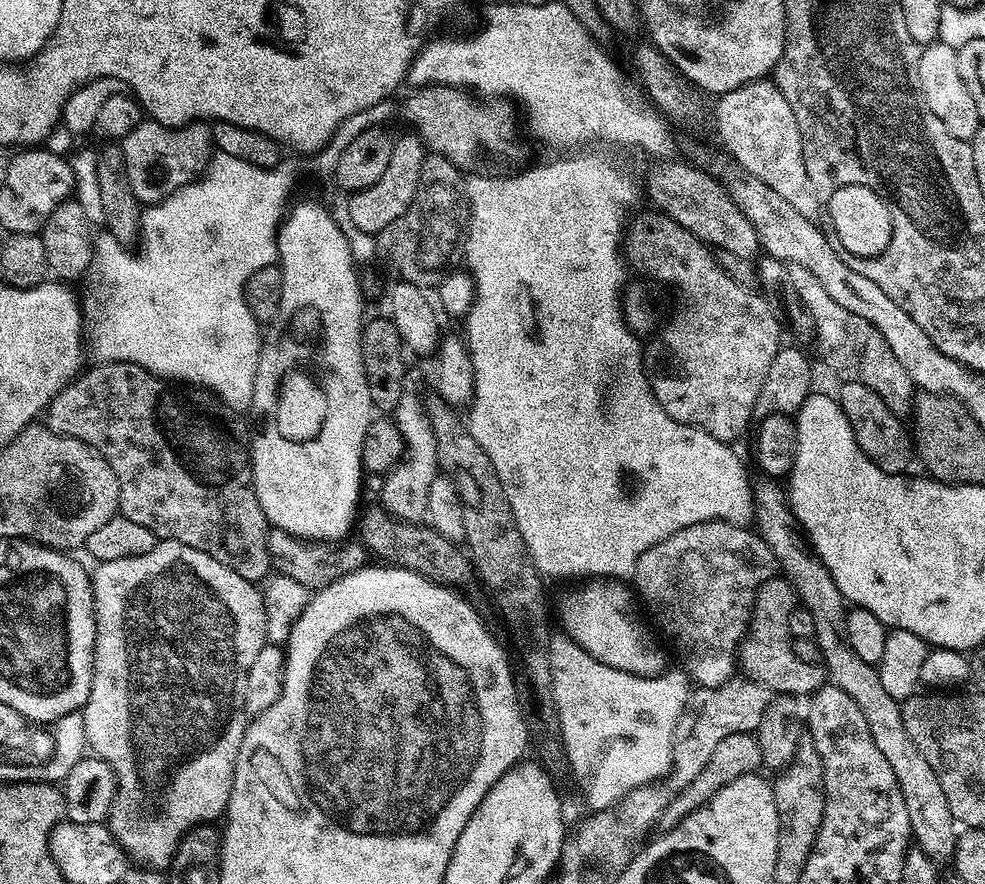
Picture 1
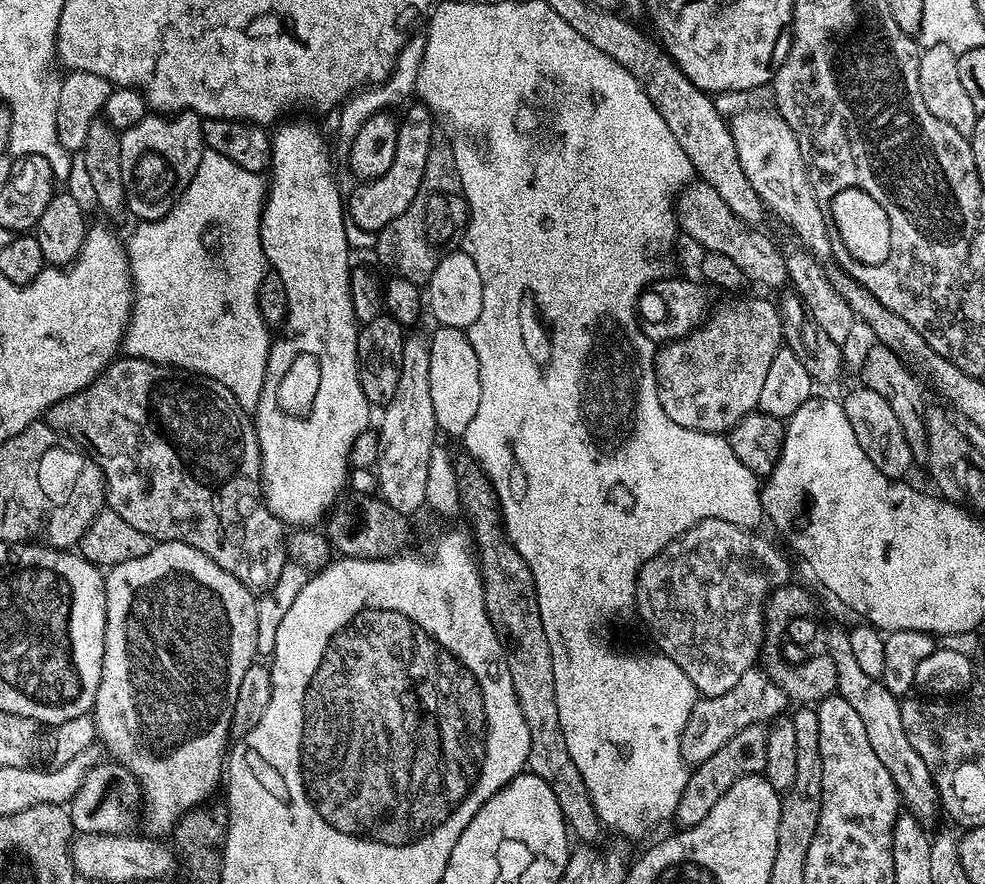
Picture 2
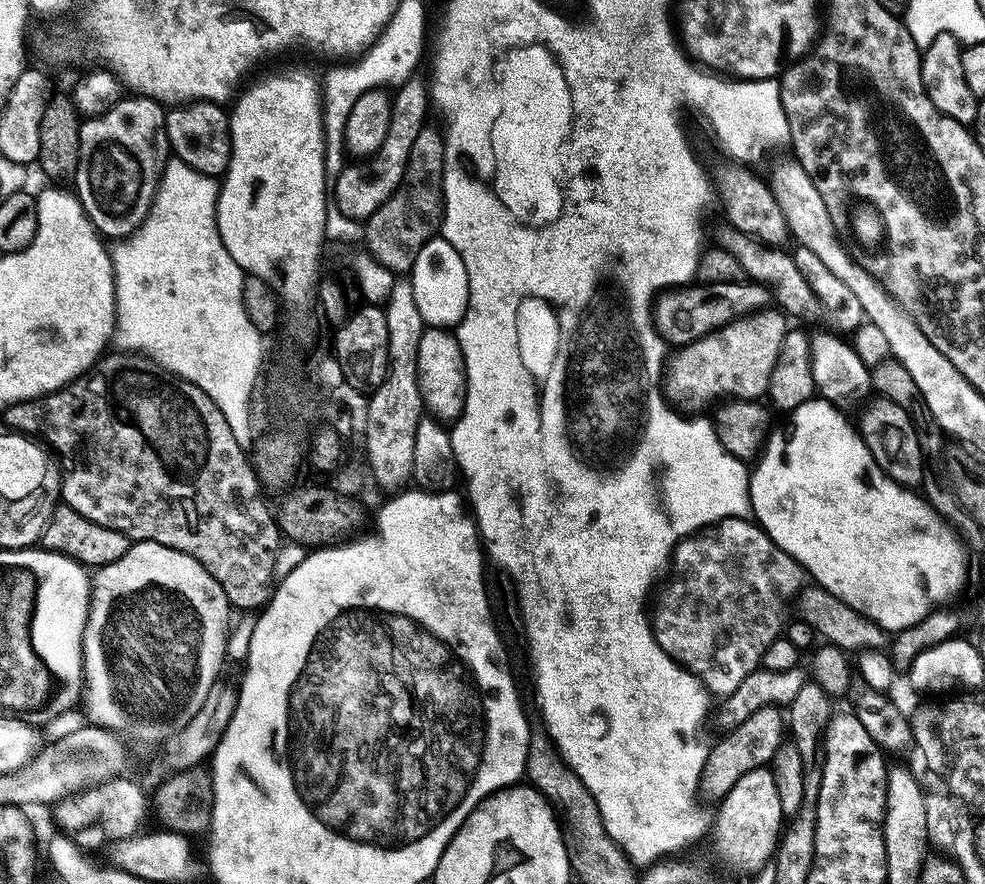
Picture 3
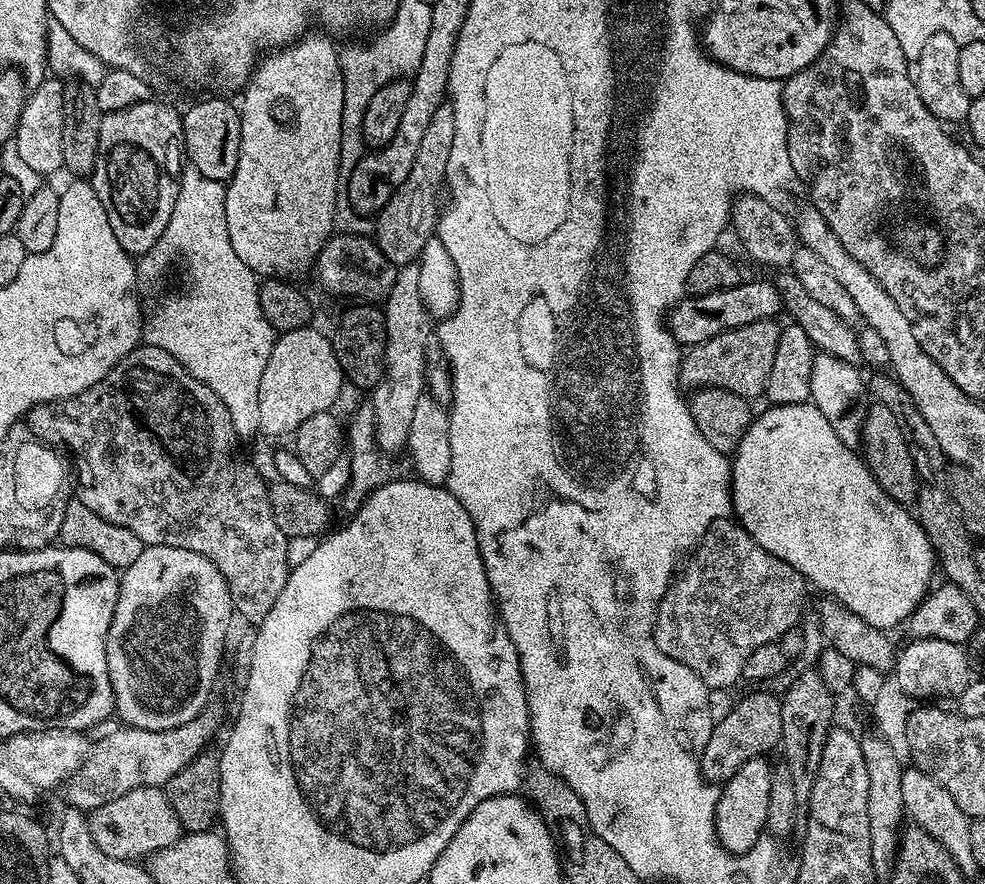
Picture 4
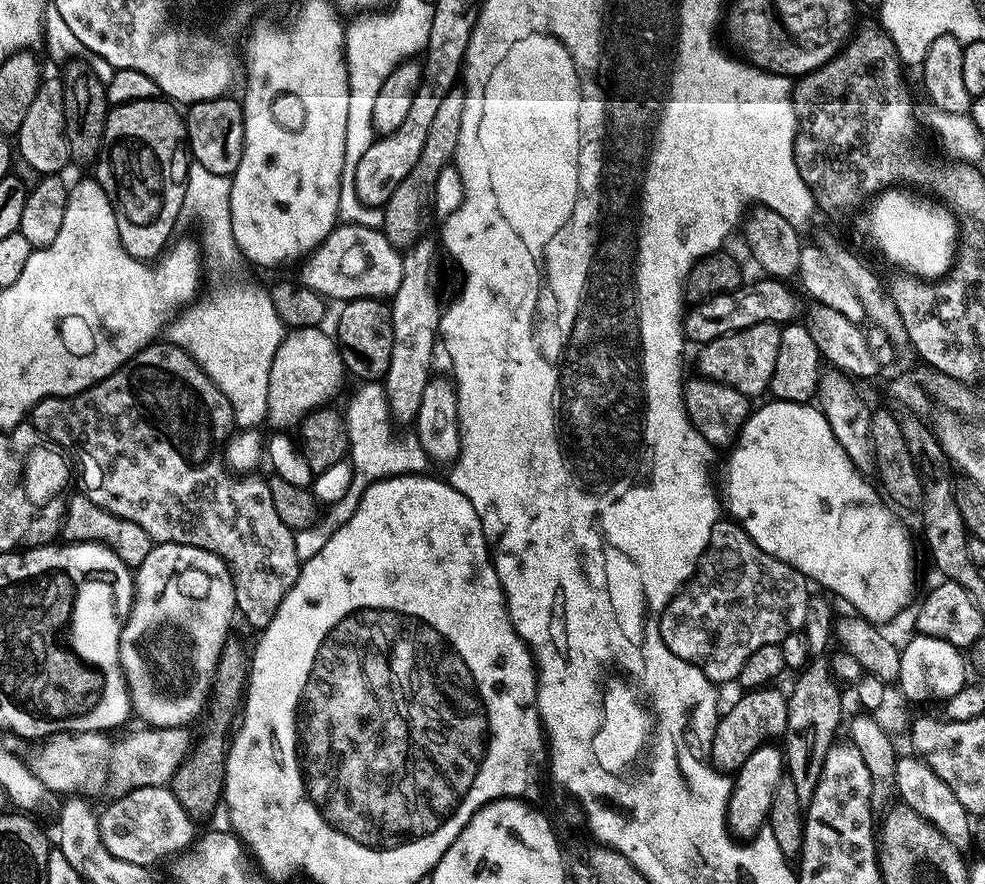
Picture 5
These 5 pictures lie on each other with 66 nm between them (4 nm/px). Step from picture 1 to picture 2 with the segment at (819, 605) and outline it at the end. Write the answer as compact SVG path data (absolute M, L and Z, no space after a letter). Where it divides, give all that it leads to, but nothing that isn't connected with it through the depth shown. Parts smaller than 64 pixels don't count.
M832 628L828 632L828 648L826 655L833 660L837 671L836 692L858 713L862 718L862 726L866 726L866 738L870 738L870 746L874 754L878 754L882 766L890 770L890 778L894 778L894 786L900 792L900 799L907 815L921 822L929 822L941 811L940 795L936 792L936 783L926 766L922 762L922 754L910 746L910 738L906 738L906 730L902 730L902 714L900 713L900 700L877 677L866 674L858 666L854 653L850 647L850 638L845 629Z

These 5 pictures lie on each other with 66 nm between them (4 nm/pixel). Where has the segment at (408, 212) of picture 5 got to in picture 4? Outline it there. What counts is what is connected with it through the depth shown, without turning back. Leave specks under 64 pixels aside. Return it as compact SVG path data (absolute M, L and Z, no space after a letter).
M448 102L441 104L438 110L434 110L434 118L430 118L430 126L426 126L426 134L422 134L418 155L414 158L414 166L410 166L410 174L406 174L406 182L402 182L402 186L394 190L390 202L386 202L386 206L375 213L374 239L389 265L403 266L413 263L437 231L436 184L442 183L443 180L445 183L450 172L455 113L455 109Z

